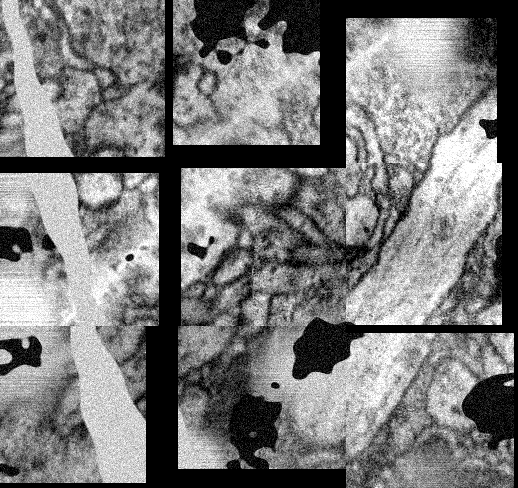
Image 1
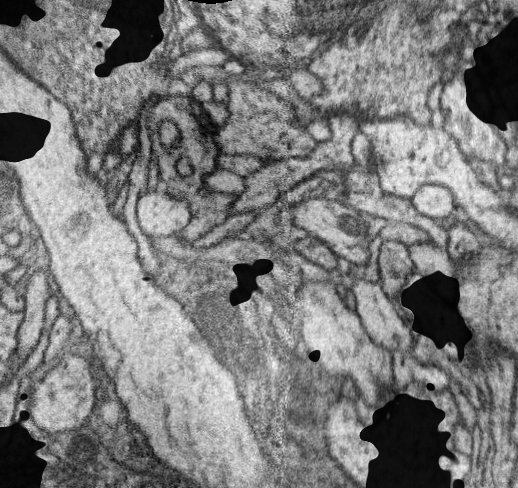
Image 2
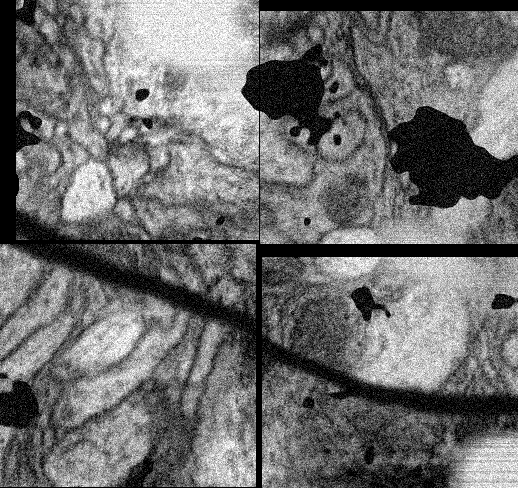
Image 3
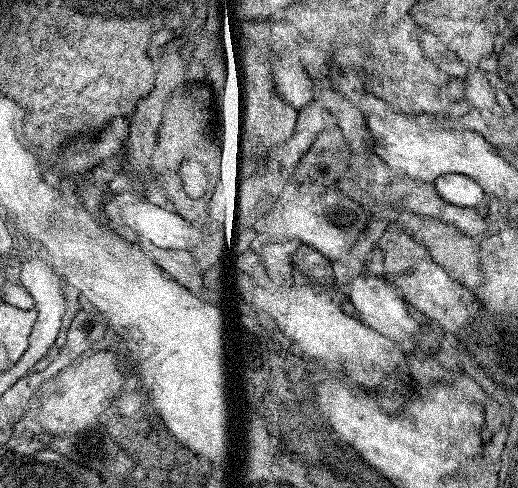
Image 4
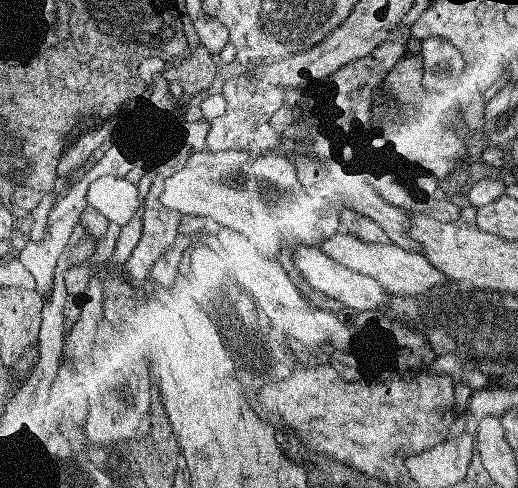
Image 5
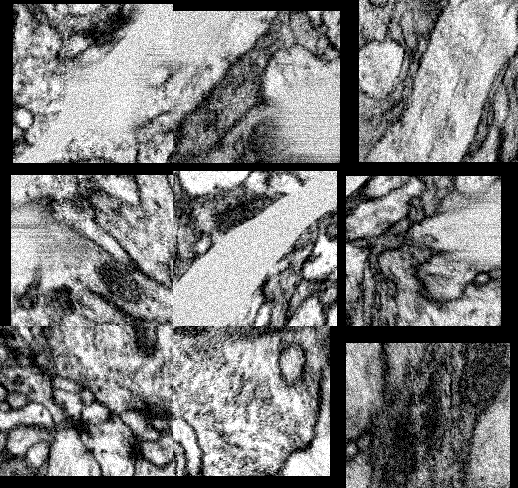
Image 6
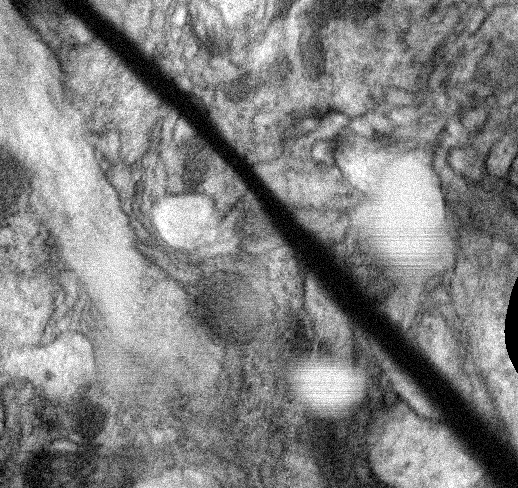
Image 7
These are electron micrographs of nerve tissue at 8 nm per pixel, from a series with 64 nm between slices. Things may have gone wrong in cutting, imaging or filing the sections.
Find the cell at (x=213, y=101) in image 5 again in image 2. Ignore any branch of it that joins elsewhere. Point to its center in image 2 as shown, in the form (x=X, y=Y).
(x=203, y=95)

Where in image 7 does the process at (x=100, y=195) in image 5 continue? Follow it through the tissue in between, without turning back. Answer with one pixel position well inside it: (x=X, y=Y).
(x=183, y=222)

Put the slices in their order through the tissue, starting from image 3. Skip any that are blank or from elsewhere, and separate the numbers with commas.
3, 7, 6, 1, 2, 4, 5

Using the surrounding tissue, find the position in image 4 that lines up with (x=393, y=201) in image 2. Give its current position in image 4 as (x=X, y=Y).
(x=406, y=190)

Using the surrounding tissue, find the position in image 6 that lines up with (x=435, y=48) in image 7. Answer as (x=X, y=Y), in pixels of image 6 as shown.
(x=49, y=339)

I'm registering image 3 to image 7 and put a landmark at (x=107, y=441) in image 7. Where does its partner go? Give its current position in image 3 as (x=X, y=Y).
(x=450, y=458)

